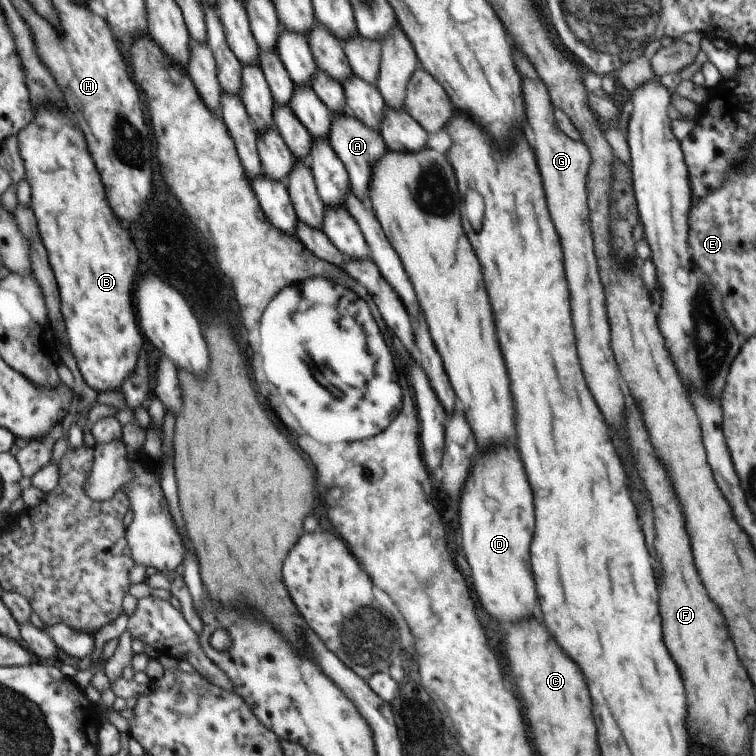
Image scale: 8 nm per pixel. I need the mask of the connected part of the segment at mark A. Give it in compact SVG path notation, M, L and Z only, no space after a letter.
M350 112L331 113L330 116L331 120L327 136L328 145L333 149L333 152L341 160L347 171L348 181L350 182L348 186L352 193L361 200L362 205L366 209L371 209L372 206L366 196L366 192L368 191L368 184L371 182L372 164L376 163L376 160L383 156L387 146L384 144L384 140L379 132L369 128L356 116L350 114Z

